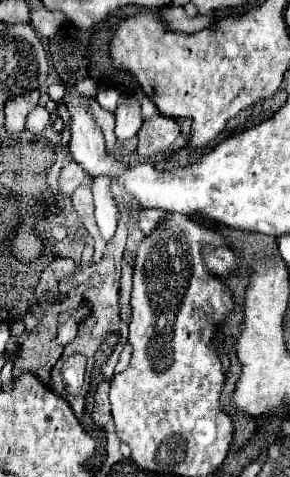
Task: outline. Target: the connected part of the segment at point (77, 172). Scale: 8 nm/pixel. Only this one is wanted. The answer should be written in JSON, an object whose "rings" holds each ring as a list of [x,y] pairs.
{"rings":[[[67,158],[65,166],[63,166],[61,174],[59,174],[59,190],[61,190],[65,196],[71,196],[73,190],[83,182],[85,176],[87,176],[87,173],[79,166],[79,163]]]}

